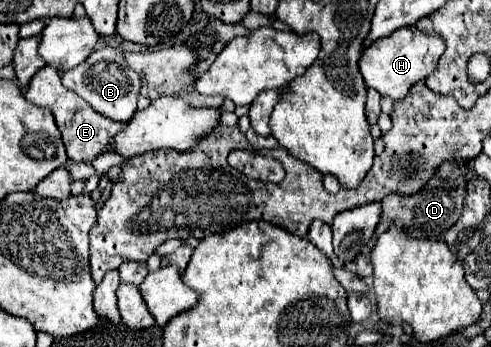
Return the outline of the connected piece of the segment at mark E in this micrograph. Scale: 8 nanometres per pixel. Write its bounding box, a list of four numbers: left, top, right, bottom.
[24,65,126,163]

